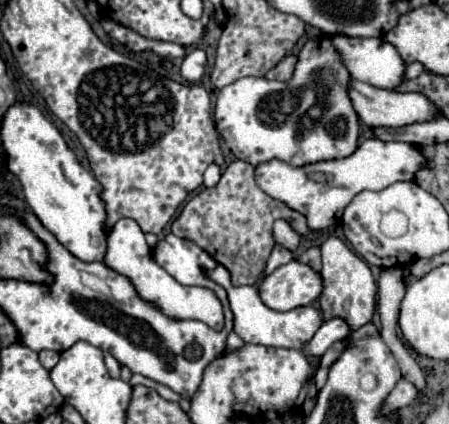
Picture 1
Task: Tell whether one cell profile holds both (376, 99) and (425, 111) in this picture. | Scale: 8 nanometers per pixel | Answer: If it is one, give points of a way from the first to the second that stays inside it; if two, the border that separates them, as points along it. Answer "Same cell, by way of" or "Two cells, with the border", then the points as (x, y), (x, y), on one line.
Same cell, by way of (380, 105)

